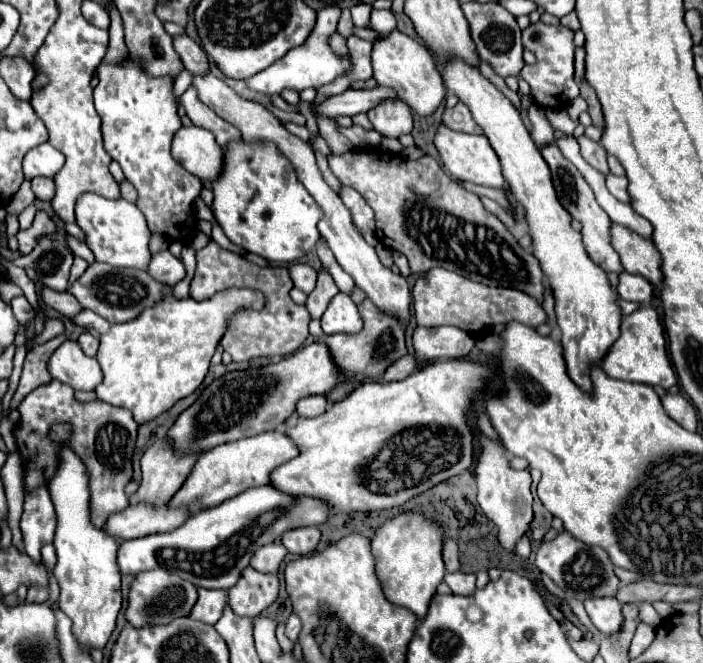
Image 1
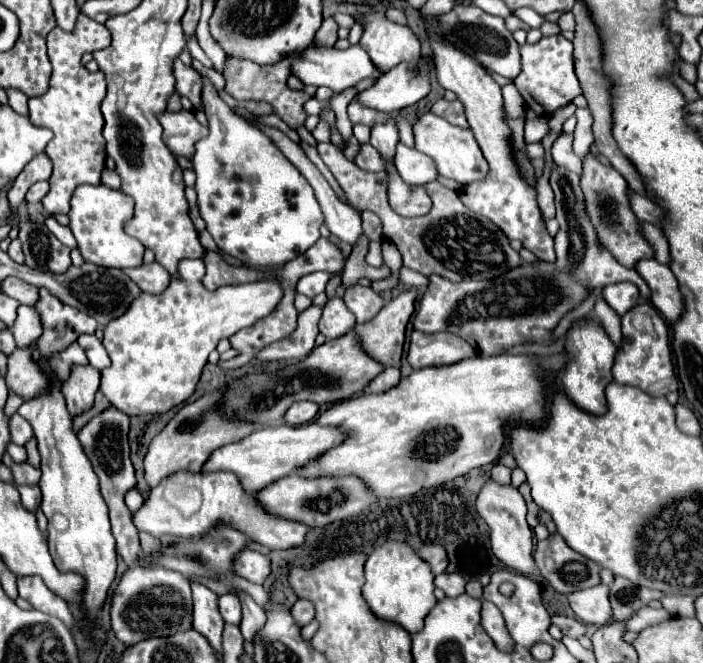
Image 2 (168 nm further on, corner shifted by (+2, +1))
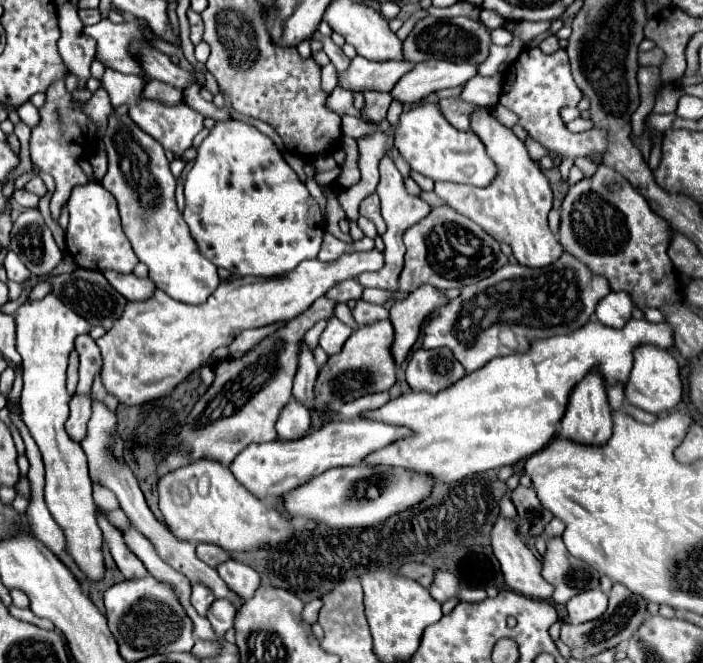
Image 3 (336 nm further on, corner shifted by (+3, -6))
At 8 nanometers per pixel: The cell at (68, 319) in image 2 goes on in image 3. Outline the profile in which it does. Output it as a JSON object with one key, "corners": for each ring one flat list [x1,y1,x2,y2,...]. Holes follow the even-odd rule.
{"corners":[[45,295,39,301,33,303,23,303,17,309,15,315,15,325,17,325,17,351,23,359,23,391,21,391,21,411,23,411,23,421,31,433,31,437,35,439,35,443,39,445,43,463,45,463,45,503,49,513,53,515,55,523,63,529,65,533,65,543,67,543,67,553,71,555,71,559,77,563,77,567,83,571,85,579,89,583,97,583,105,577,105,559,103,559,103,531,97,525,97,505,93,501,93,481,89,477,89,463,87,463,87,455,83,451,83,447,73,441,67,431,65,431,65,421,69,417,69,399,71,395,65,389,65,373,67,373,67,365,69,365,69,353,73,351,73,341,77,335,85,335,89,333,91,325,81,319,75,311,71,311,69,307,65,307,65,303,61,303,55,295]]}

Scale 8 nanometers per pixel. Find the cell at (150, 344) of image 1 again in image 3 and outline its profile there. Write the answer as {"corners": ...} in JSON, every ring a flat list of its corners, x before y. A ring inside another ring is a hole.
{"corners":[[377,249,343,255,331,263,311,259,297,265,289,275,277,279,237,277,225,281,201,305,175,301,157,289,147,301,131,301,111,331,97,339,103,355,101,381,105,389,127,407,167,397,179,383,199,369,217,347,229,345,241,331,277,321,291,321,335,283,355,279,363,271,377,271,381,267,383,255]]}

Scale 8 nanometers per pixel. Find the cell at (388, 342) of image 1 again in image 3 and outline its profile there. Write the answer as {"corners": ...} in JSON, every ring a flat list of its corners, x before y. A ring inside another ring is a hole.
{"corners":[[429,285,419,287,417,291,409,293,401,301,395,301,395,305,389,311,391,313,389,319,395,329,395,339,391,345,395,365,401,365,405,361,409,349,415,345,423,319,445,303,447,303,447,299,441,295,441,291,437,291,435,287,429,287]]}

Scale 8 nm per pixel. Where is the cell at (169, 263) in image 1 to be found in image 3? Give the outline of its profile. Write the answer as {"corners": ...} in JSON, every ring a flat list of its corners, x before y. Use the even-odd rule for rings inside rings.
{"corners":[[107,271,105,277,109,279,109,283,121,291,121,295,125,295,129,301,145,301,155,293,155,283,149,277,135,277,133,273,123,275,117,271]]}

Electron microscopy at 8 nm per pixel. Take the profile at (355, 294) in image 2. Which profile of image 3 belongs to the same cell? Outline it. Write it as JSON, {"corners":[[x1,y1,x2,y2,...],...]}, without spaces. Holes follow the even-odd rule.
{"corners":[[357,301,355,309,351,309,351,315,353,315,357,327,363,327,363,325,371,325,371,323,387,319,389,311,381,305,371,305,371,303,365,303,365,301]]}

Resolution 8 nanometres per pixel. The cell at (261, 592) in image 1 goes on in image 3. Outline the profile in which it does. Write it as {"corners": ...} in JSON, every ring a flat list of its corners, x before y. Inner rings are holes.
{"corners":[[217,599,213,601,213,605,207,611,207,619,211,621,213,631,217,633,217,637,225,637,225,633,229,629,233,629,233,621,235,621,235,607,225,601,225,599]]}

